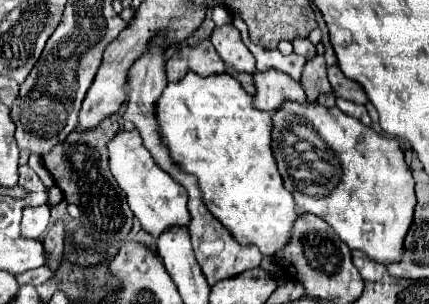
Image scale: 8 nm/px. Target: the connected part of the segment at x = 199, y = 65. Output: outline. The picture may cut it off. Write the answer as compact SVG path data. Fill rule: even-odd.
M203 40L197 46L183 46L179 48L169 60L167 60L167 80L175 82L183 78L187 70L197 72L199 76L209 76L209 74L219 74L225 72L225 62L217 54L215 46L211 40Z

